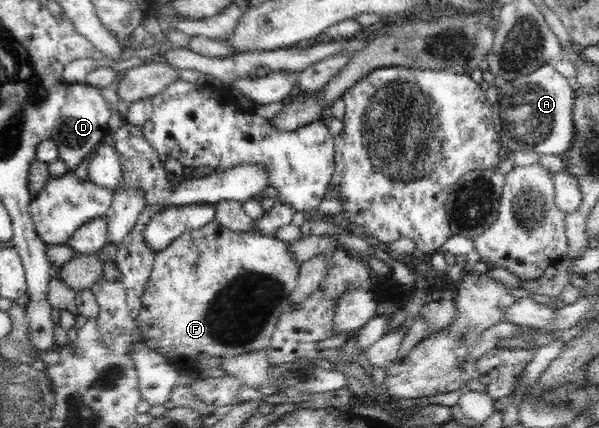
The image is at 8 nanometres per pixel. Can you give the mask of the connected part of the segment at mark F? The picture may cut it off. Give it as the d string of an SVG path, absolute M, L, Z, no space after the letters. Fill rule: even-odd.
M211 220L209 224L203 225L203 228L183 232L181 236L178 236L171 244L168 244L167 248L158 252L154 258L153 268L147 280L147 288L145 288L143 296L141 296L141 312L137 316L137 325L139 325L143 343L147 345L147 348L164 354L167 358L176 357L179 362L191 359L192 363L197 365L196 370L198 371L215 370L227 358L247 354L247 352L255 350L263 350L263 348L267 349L271 336L276 329L278 318L290 306L290 294L297 286L297 278L299 278L299 263L295 263L295 258L291 255L291 249L287 246L289 246L287 241L281 241L275 236L265 236L259 234L259 232L233 232L229 228L222 227L217 220Z

